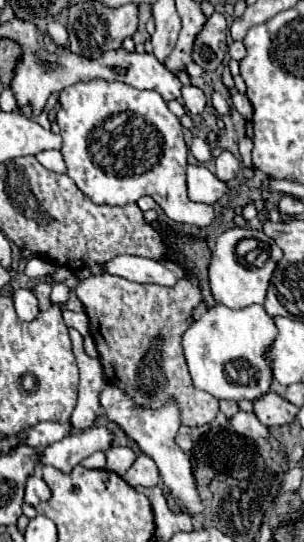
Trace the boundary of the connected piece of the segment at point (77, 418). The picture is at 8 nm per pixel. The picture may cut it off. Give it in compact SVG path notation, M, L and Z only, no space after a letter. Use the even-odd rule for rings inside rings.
M69 329L71 341L73 341L73 353L79 365L79 401L71 415L73 429L85 431L93 427L95 417L99 415L99 393L107 385L103 379L103 367L99 359L91 359L83 351L83 337L79 331Z

